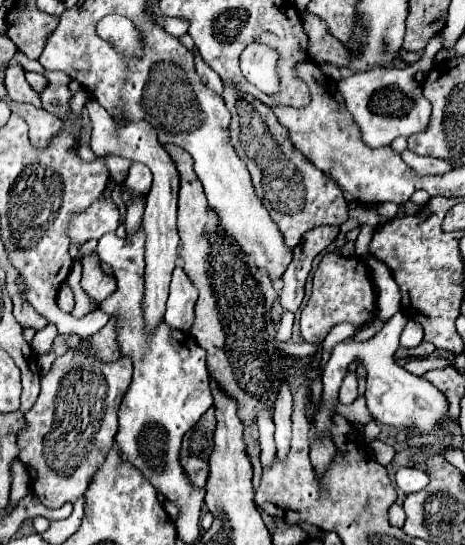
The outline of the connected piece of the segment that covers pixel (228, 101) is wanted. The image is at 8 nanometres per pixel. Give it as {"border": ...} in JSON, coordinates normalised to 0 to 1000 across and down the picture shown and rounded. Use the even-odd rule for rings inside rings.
{"border":[[[484,160],[475,171],[488,200],[501,211],[497,262],[505,281],[527,295],[553,361],[574,380],[583,402],[596,409],[609,442],[634,457],[656,424],[692,413],[735,413],[748,400],[751,372],[712,325],[690,317],[656,284],[630,273],[617,237],[596,226],[587,204],[535,171]]]}

